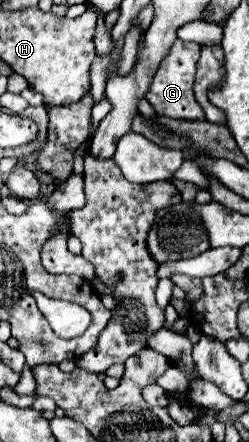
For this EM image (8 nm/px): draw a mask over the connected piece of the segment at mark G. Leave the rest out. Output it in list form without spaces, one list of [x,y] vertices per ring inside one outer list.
[[[175,40],[173,46],[169,48],[167,56],[161,60],[153,82],[149,86],[149,92],[145,94],[145,98],[153,104],[153,110],[159,116],[169,116],[169,118],[183,118],[183,120],[201,120],[205,118],[203,108],[197,104],[195,96],[193,96],[193,76],[195,76],[195,66],[199,60],[199,52],[201,46],[195,42],[183,42],[183,40]]]

